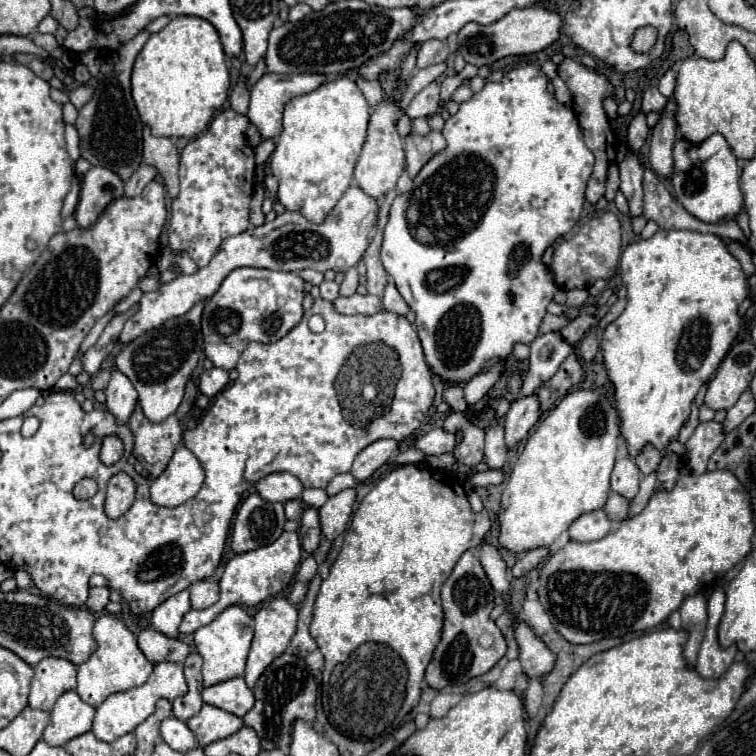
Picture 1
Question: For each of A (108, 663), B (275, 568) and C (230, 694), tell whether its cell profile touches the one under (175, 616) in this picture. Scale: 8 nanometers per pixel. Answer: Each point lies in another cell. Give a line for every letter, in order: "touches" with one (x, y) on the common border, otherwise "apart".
A: apart
B: touches (181, 621)
C: apart

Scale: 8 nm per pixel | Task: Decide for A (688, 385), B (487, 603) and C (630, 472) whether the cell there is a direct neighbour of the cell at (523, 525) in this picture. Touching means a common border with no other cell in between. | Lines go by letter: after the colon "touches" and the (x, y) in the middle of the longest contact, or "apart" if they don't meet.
A: touches (619, 417)
B: apart
C: touches (611, 472)

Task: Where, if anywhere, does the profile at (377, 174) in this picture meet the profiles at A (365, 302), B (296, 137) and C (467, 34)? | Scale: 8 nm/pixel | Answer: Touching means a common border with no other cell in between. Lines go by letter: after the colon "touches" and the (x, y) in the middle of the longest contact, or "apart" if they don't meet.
A: apart
B: touches (362, 146)
C: apart

